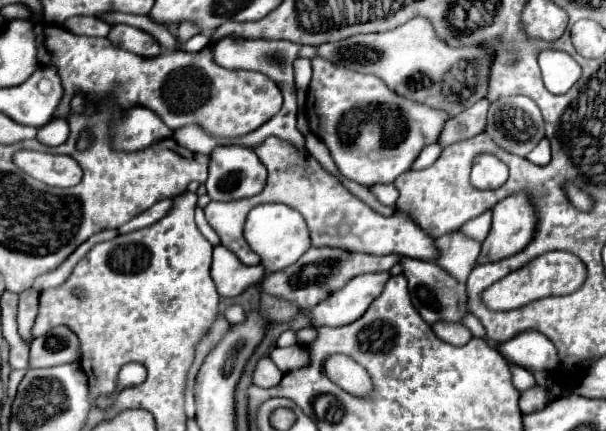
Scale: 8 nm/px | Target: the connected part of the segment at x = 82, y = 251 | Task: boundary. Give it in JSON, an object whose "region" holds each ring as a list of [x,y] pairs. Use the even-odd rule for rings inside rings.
{"region":[[[90,237],[86,243],[82,243],[58,269],[40,275],[40,277],[34,281],[34,291],[40,293],[40,291],[44,291],[44,289],[52,289],[52,287],[64,285],[64,281],[68,281],[68,277],[72,275],[72,269],[82,261],[82,257],[88,253],[90,247],[92,247],[92,237]]]}

